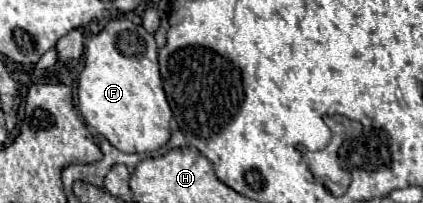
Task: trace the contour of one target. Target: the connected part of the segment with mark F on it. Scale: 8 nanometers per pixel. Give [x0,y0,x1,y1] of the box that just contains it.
[77,19,173,151]

